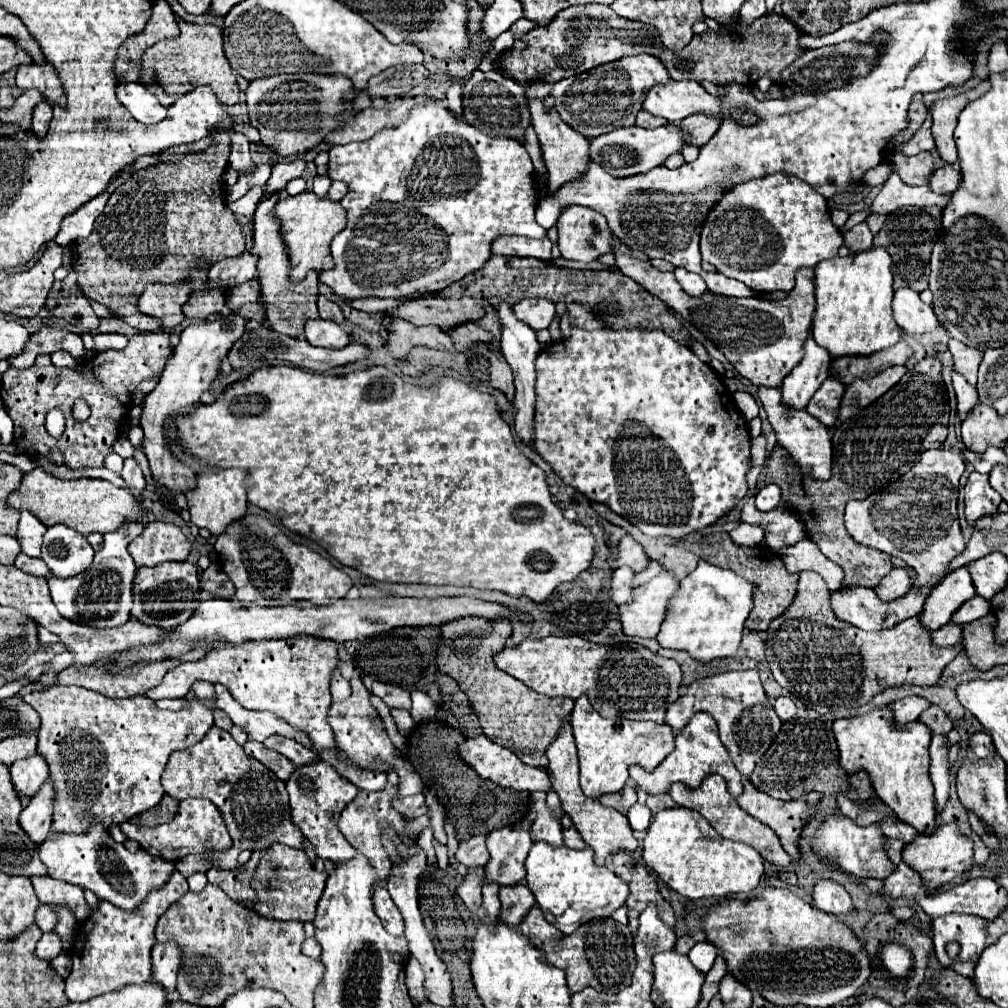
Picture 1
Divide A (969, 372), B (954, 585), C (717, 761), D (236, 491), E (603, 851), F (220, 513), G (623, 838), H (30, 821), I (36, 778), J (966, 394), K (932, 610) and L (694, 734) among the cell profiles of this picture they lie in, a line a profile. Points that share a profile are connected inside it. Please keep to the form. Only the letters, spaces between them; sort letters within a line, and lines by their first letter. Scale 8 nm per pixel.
A
B K
C L
D F
E G
H
I
J

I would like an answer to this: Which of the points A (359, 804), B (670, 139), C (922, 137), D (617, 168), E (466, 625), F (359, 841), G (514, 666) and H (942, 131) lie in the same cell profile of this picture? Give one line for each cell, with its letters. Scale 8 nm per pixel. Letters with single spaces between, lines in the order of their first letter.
A F
B D
C
E
G
H

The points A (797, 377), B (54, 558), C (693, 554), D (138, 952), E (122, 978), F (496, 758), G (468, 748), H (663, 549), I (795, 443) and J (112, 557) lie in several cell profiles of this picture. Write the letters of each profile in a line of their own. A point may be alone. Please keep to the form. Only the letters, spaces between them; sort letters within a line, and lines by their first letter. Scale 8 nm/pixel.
A
B
C H
D E
F G
I
J

